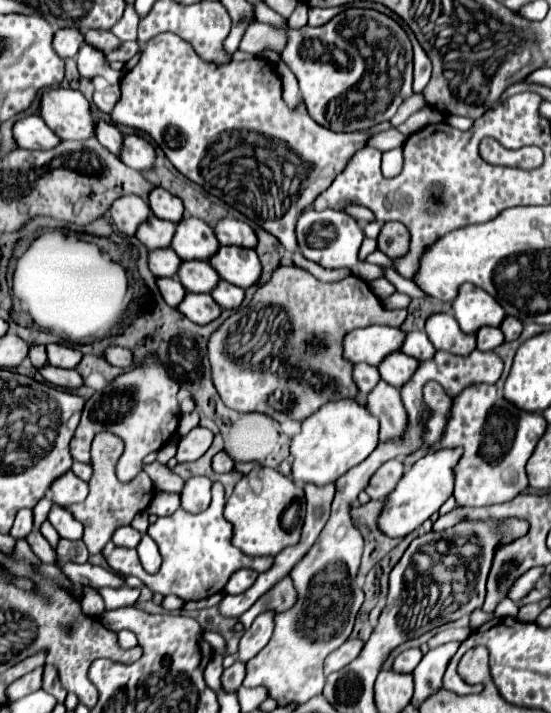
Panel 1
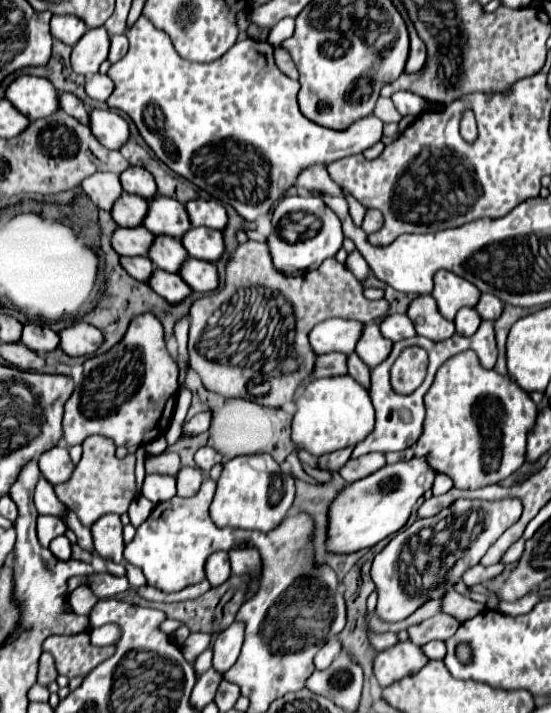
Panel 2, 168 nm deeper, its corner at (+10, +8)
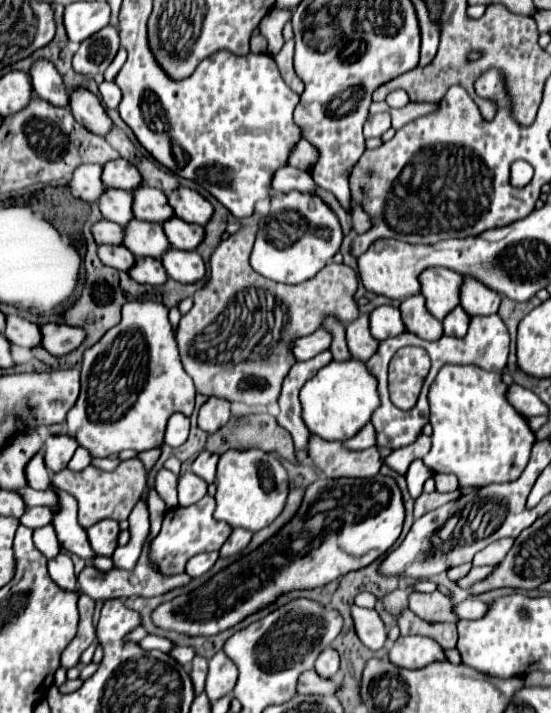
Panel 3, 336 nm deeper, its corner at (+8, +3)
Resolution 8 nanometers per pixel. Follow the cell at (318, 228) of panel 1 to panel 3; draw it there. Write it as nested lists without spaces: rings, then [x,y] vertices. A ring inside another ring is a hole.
[[[300,191],[280,193],[270,199],[270,213],[260,221],[250,265],[266,279],[296,285],[314,277],[338,253],[342,237],[338,217],[322,199]]]

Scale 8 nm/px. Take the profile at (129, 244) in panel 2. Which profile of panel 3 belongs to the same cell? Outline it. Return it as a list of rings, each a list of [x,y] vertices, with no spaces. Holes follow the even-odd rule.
[[[96,221],[92,225],[92,237],[96,243],[106,243],[106,245],[120,245],[124,237],[122,225],[114,225],[114,221]]]

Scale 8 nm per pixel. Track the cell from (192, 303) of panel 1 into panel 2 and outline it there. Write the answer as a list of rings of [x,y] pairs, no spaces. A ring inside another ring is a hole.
[[[156,270],[148,284],[156,294],[164,296],[164,300],[168,300],[170,304],[180,304],[180,300],[186,300],[192,294],[188,284],[184,284],[184,280],[178,274],[170,274],[164,270]]]

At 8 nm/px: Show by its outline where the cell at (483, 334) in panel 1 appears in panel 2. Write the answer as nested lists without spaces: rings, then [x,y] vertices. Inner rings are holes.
[[[462,308],[458,314],[456,314],[456,332],[460,336],[472,336],[476,334],[476,328],[480,328],[480,314],[474,310],[474,308]]]

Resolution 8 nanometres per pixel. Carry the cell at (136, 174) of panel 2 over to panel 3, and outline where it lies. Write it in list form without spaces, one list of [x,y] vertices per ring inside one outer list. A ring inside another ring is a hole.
[[[116,159],[116,161],[108,161],[102,167],[102,183],[106,187],[132,191],[142,183],[142,177],[132,163],[128,163],[126,159]]]

